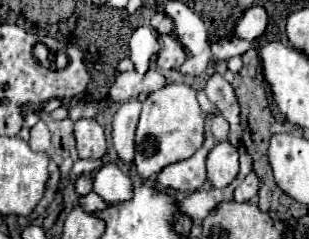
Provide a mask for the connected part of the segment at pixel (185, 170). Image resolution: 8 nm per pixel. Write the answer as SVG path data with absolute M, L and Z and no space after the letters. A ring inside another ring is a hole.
M207 129L205 143L195 155L191 155L185 161L171 163L157 173L157 187L183 191L183 193L197 191L207 179L205 177L205 159L207 159L207 153L213 149L213 145L215 145L215 139L213 139L211 131Z

